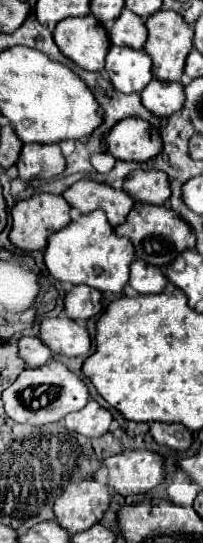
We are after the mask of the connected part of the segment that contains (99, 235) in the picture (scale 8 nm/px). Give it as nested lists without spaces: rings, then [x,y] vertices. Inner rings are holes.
[[[101,209],[81,215],[79,219],[71,221],[61,231],[49,237],[49,245],[45,249],[45,263],[49,273],[63,283],[73,285],[89,285],[99,291],[123,293],[123,287],[129,281],[129,265],[135,257],[133,243],[127,237],[119,237],[111,223],[107,221]]]

